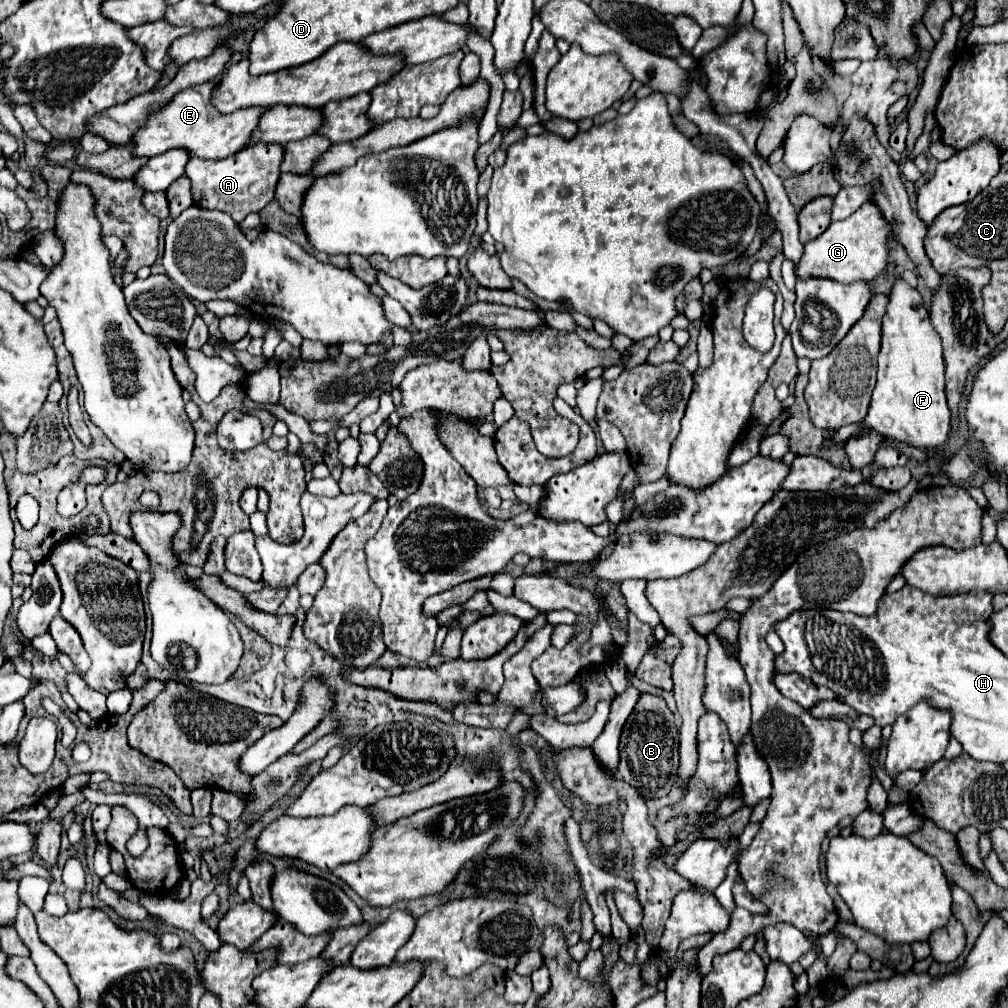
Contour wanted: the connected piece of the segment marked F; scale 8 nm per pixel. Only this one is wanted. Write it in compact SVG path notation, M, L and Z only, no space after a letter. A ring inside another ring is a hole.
M896 279L888 293L888 309L882 319L882 349L878 353L878 381L872 393L872 403L866 421L846 425L837 430L832 436L835 443L845 442L859 429L876 429L890 439L904 441L906 445L920 449L934 449L948 439L950 433L950 409L944 393L944 357L942 345L912 345L912 341L940 341L940 335L932 327L930 315L922 303L922 295L918 289L910 287L906 281Z

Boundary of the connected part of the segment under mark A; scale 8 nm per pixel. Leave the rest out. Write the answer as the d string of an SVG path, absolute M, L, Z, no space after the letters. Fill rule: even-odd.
M250 143L236 155L226 159L190 159L186 165L186 175L192 183L194 203L206 209L220 209L232 215L234 221L242 221L248 213L264 209L274 199L274 189L278 181L278 167L282 163L282 145Z

